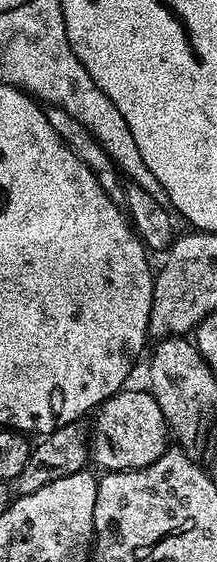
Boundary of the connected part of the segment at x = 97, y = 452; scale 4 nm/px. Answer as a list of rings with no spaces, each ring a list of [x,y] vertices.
[[[129,391],[116,392],[96,409],[97,425],[93,432],[91,428],[91,460],[101,470],[130,472],[136,468],[151,466],[151,462],[155,462],[166,452],[168,444],[165,443],[171,440],[165,415],[159,402],[155,402],[152,391]]]

